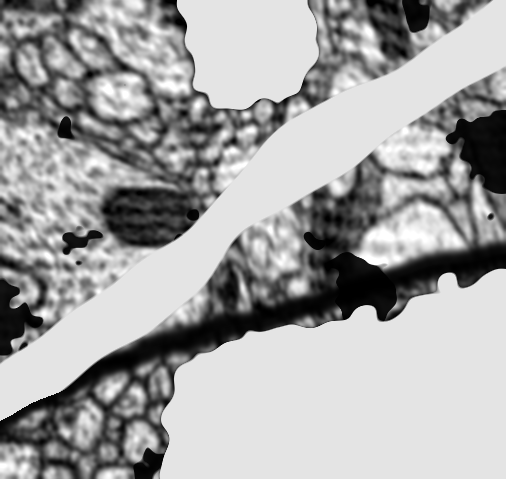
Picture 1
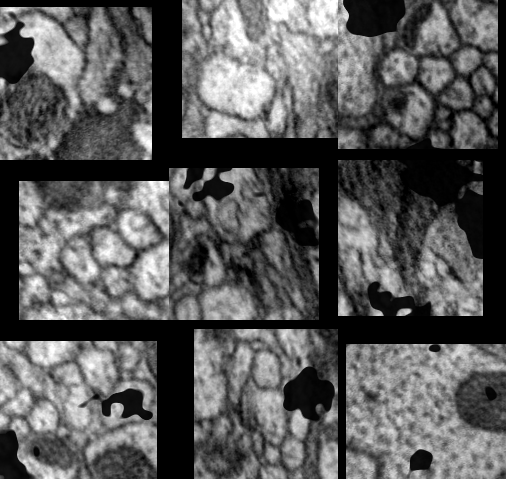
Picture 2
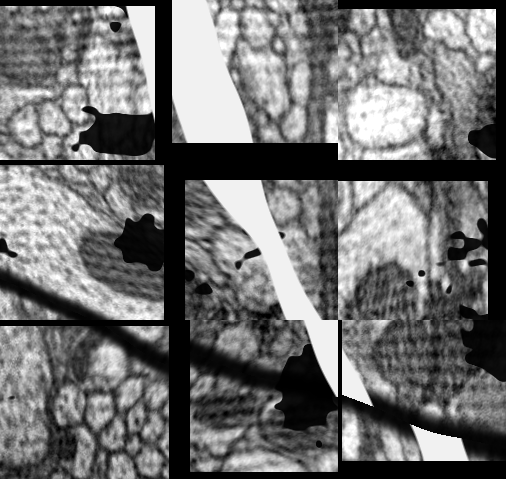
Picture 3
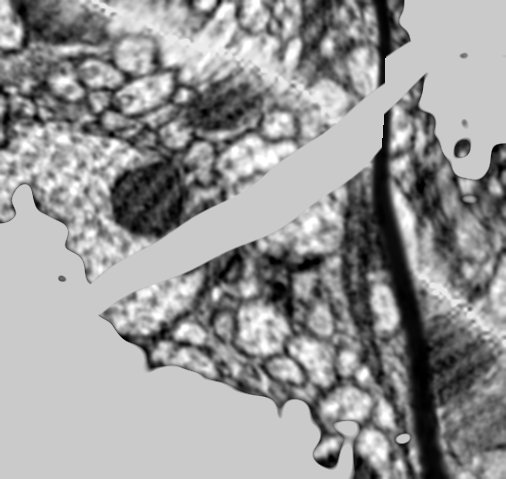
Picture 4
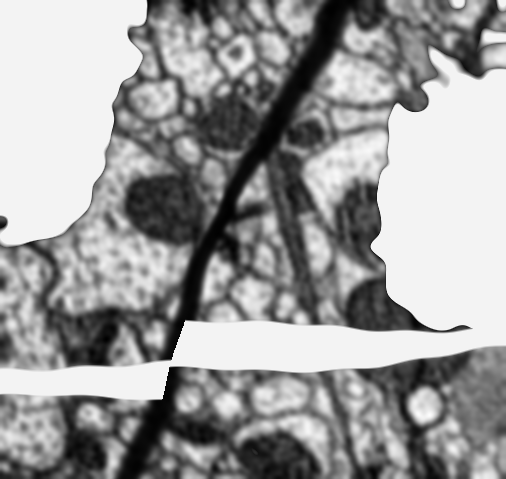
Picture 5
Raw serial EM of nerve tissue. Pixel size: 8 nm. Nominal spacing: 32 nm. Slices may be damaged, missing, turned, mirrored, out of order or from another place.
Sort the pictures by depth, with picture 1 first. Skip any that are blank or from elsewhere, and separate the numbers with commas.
1, 2, 3, 4, 5

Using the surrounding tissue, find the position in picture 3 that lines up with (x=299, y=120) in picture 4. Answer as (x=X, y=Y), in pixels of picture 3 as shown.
(x=300, y=199)

